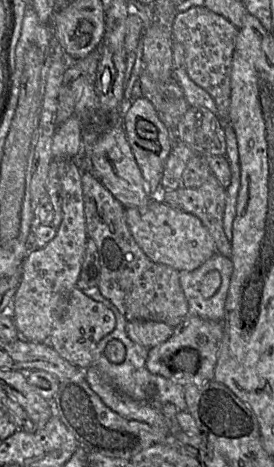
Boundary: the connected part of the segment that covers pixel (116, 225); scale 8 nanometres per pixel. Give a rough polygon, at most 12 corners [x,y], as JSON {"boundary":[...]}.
{"boundary":[[82,172],[101,294],[127,321],[188,316],[179,271],[151,261],[126,208]]}

